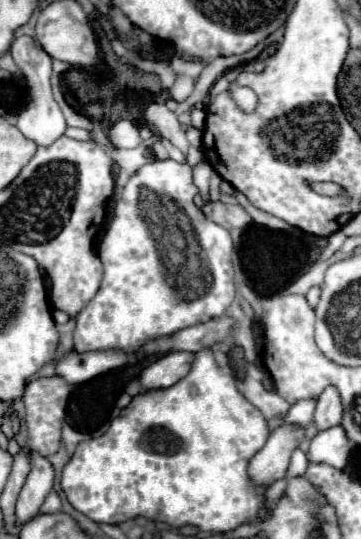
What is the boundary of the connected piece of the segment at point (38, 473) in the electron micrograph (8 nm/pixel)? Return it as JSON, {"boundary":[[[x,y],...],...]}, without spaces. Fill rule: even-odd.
{"boundary":[[[37,453],[31,455],[31,471],[17,499],[17,521],[19,523],[25,523],[39,513],[39,507],[43,505],[47,493],[53,489],[53,477],[55,477],[53,465]]]}

